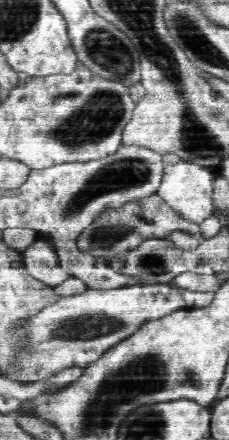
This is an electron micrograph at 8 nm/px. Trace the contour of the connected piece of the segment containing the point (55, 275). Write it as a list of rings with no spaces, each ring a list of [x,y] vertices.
[[[36,237],[32,245],[24,249],[21,255],[26,272],[43,284],[59,289],[62,281],[69,277],[59,265],[57,252],[46,240]]]

